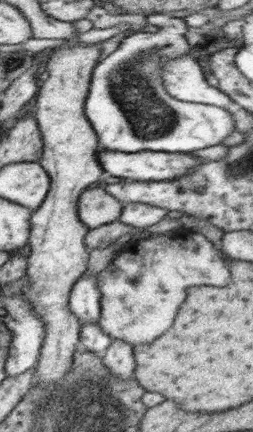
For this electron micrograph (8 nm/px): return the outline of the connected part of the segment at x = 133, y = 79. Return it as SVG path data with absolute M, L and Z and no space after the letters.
M174 17L170 26L160 27L154 33L138 30L129 34L118 48L97 62L91 74L89 93L84 110L97 134L100 150L116 152L191 153L209 146L223 144L225 138L235 130L233 115L226 109L203 103L183 102L170 96L163 84L161 72L173 58L188 53L190 45L184 37L188 25L184 19Z

